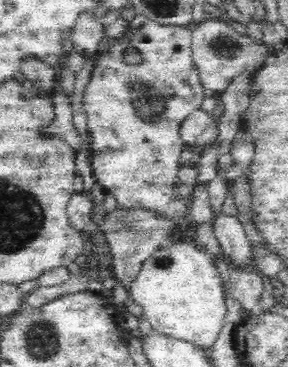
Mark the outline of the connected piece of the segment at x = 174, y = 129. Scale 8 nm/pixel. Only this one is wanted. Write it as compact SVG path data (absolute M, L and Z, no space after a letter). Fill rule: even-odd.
M147 20L137 30L128 28L117 44L109 45L105 52L95 56L95 64L83 96L83 107L87 111L89 136L91 136L91 168L95 183L102 186L105 193L113 194L119 207L147 206L161 215L171 217L176 224L176 234L171 241L179 241L179 224L189 212L191 197L174 198L175 179L182 167L179 161L184 143L180 139L181 123L202 105L205 98L198 71L193 60L191 36L193 27L188 28L161 25ZM129 48L141 58L139 64L129 64Z

